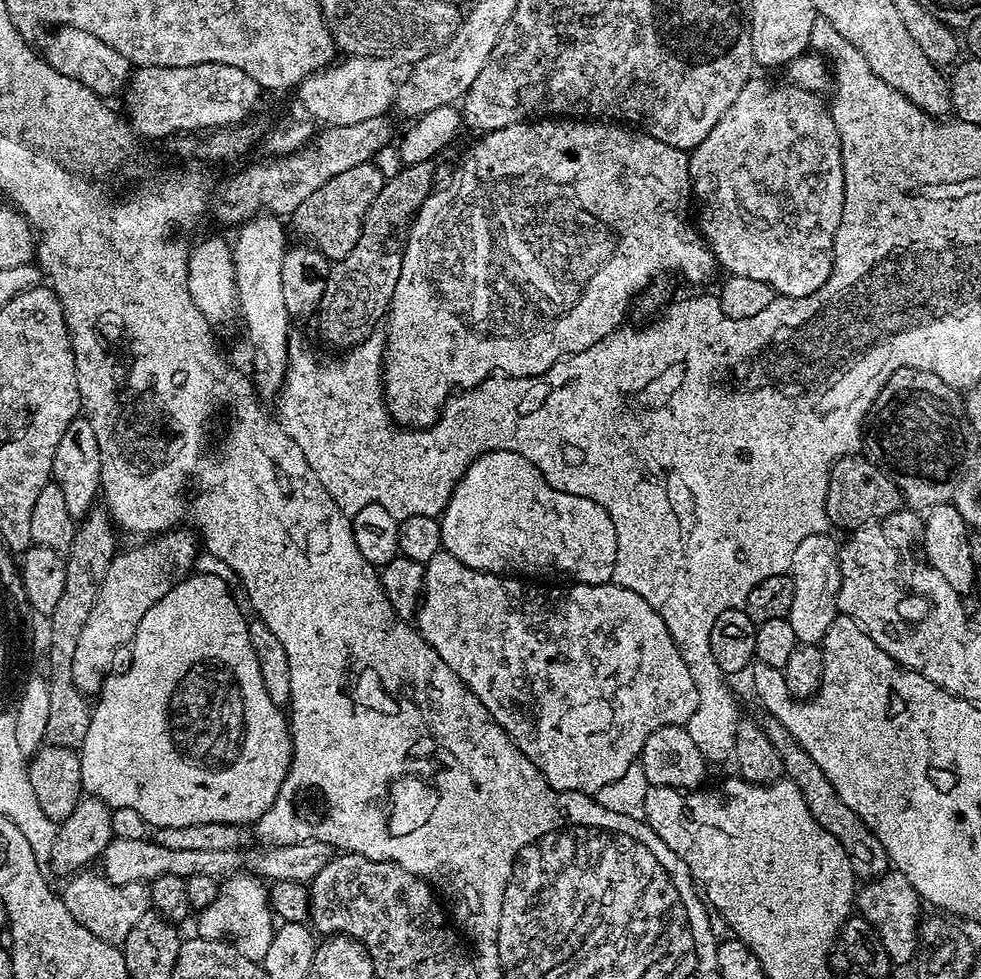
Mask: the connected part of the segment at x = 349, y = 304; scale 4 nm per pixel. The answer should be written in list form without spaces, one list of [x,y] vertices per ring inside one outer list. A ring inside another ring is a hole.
[[[436,160],[405,164],[404,168],[394,178],[384,181],[382,190],[370,202],[370,210],[366,210],[366,218],[362,222],[362,234],[358,234],[358,242],[354,242],[354,250],[346,254],[346,258],[335,261],[328,269],[326,290],[322,290],[322,302],[316,309],[314,323],[320,327],[320,336],[332,348],[347,350],[357,348],[364,339],[373,335],[376,323],[385,319],[392,306],[394,290],[398,286],[398,278],[402,274],[402,258],[404,247],[408,241],[408,228],[416,217],[416,212],[426,202],[426,198],[434,191],[436,180]]]

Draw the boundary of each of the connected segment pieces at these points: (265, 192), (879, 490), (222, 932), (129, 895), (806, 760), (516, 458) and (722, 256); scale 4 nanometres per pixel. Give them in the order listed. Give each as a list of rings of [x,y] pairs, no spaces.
[[[383,115],[369,118],[367,122],[358,122],[354,126],[321,127],[298,151],[291,152],[288,156],[264,158],[261,164],[252,164],[249,168],[234,173],[221,188],[219,185],[218,195],[214,200],[217,218],[224,224],[232,224],[231,226],[239,226],[263,212],[269,216],[291,218],[298,206],[302,206],[302,202],[306,202],[306,198],[310,198],[310,194],[318,190],[318,186],[354,166],[369,163],[382,150],[382,146],[393,143],[397,132],[388,119],[387,115]]]
[[[864,454],[844,456],[828,471],[826,514],[833,529],[855,530],[871,520],[881,520],[901,511],[902,497],[891,478]]]
[[[243,870],[227,877],[218,890],[218,898],[210,906],[199,909],[195,935],[207,940],[226,940],[234,945],[242,958],[263,962],[274,931],[274,913],[268,903],[268,888],[259,876]]]
[[[84,870],[73,875],[62,891],[62,899],[66,910],[74,914],[74,918],[86,930],[90,930],[98,938],[117,946],[123,945],[126,934],[134,927],[134,922],[142,918],[152,908],[152,890],[147,883],[112,884],[103,874]]]
[[[767,717],[763,721],[763,726],[764,732],[782,758],[785,777],[798,786],[801,800],[806,802],[810,814],[814,814],[814,822],[818,822],[818,826],[822,826],[822,830],[830,830],[830,834],[834,834],[834,838],[838,838],[842,850],[846,850],[846,858],[850,858],[850,866],[854,870],[857,881],[874,880],[883,872],[889,871],[890,861],[882,842],[878,842],[878,838],[870,830],[870,826],[866,826],[866,822],[862,822],[862,818],[858,818],[858,814],[854,814],[854,810],[850,810],[850,806],[846,806],[846,802],[842,802],[842,798],[838,797],[838,792],[834,790],[834,786],[830,785],[830,780],[819,769],[814,758],[802,750],[802,746],[799,746],[786,726],[776,719]]]
[[[487,452],[464,469],[439,517],[443,551],[454,554],[458,562],[479,572],[515,574],[520,578],[565,576],[577,584],[613,583],[614,562],[618,554],[618,534],[610,514],[590,498],[554,490],[550,482],[522,454]]]
[[[753,78],[746,82],[746,86],[742,86],[742,94],[738,94],[738,98],[734,98],[734,106],[730,106],[730,110],[726,110],[726,114],[722,114],[722,118],[718,118],[718,126],[714,126],[714,130],[710,130],[710,134],[706,134],[706,138],[702,138],[702,142],[698,142],[696,148],[691,149],[688,158],[688,169],[690,170],[690,178],[692,179],[692,194],[695,203],[700,203],[700,224],[698,220],[698,231],[706,241],[709,248],[712,249],[712,257],[715,258],[717,265],[725,273],[741,276],[742,278],[754,278],[758,282],[766,282],[766,286],[770,286],[776,291],[777,296],[789,296],[790,298],[802,298],[814,294],[826,282],[826,278],[832,269],[832,247],[834,246],[834,234],[838,230],[838,222],[842,222],[842,202],[844,201],[844,171],[842,170],[842,146],[840,145],[840,135],[838,134],[838,126],[834,126],[834,118],[830,114],[830,108],[827,103],[820,101],[821,97],[814,92],[808,92],[805,88],[797,88],[791,82],[784,82],[781,88],[768,88],[768,84],[759,78]]]

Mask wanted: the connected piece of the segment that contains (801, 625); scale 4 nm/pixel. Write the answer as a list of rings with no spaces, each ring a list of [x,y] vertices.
[[[829,533],[802,538],[791,559],[790,575],[794,599],[787,616],[797,643],[820,644],[830,622],[838,614],[837,591],[840,588],[839,545]]]

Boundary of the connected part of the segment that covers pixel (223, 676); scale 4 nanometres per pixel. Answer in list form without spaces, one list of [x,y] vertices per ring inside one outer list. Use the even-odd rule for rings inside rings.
[[[190,574],[182,583],[176,584],[170,590],[170,594],[166,594],[166,598],[162,598],[158,602],[154,602],[154,606],[150,606],[150,610],[146,610],[146,618],[142,618],[142,622],[138,622],[138,630],[136,637],[133,638],[130,651],[132,651],[132,661],[128,664],[125,672],[117,671],[115,674],[109,675],[104,681],[104,685],[100,687],[98,699],[95,701],[92,709],[92,717],[90,718],[90,730],[86,730],[86,738],[79,746],[80,761],[82,762],[82,786],[84,792],[89,797],[96,797],[107,804],[109,808],[129,808],[130,810],[138,810],[138,814],[142,814],[142,818],[153,829],[165,828],[166,826],[198,826],[198,822],[226,822],[227,824],[242,824],[245,826],[255,825],[258,818],[262,818],[262,814],[266,814],[266,810],[270,810],[270,806],[274,806],[274,798],[278,798],[278,790],[282,790],[282,782],[288,773],[288,767],[292,761],[292,734],[290,731],[290,720],[286,715],[285,709],[281,705],[270,702],[270,694],[266,694],[266,685],[262,683],[262,670],[258,670],[258,658],[254,654],[254,646],[250,642],[250,634],[248,633],[249,621],[244,620],[244,616],[240,613],[238,605],[232,601],[232,592],[228,589],[228,584],[220,576],[196,576]]]

